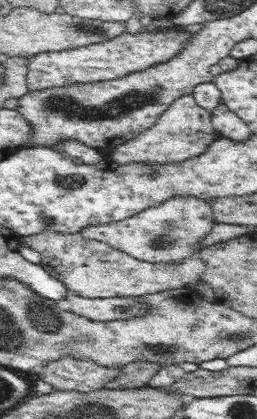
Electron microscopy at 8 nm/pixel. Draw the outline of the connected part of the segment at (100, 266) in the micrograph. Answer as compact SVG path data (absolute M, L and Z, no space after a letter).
M45 229L35 235L20 236L20 245L41 253L41 265L63 282L71 294L86 298L140 297L147 294L179 289L201 279L206 263L197 258L185 258L175 263L149 263L131 257L105 242L85 239L80 232L57 233Z

